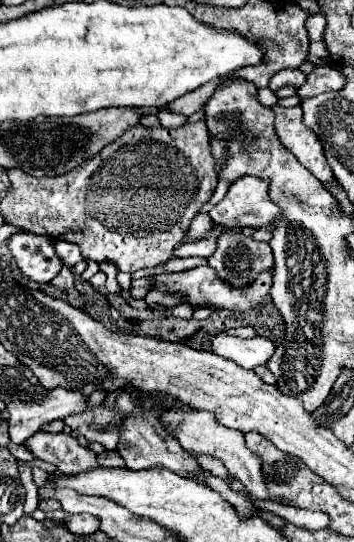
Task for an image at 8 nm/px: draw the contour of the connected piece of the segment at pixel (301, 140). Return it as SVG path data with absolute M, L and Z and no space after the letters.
M272 106L276 114L276 134L282 140L282 144L322 182L334 182L332 168L328 166L324 158L324 148L318 140L318 136L304 126L302 122L302 108L282 108L282 106Z

